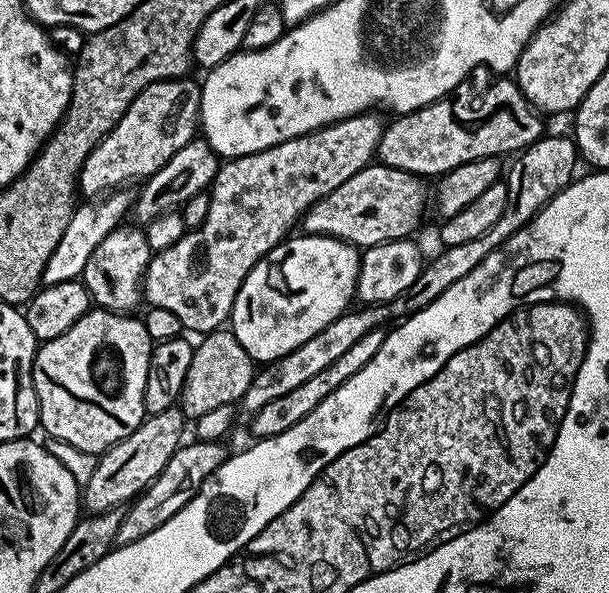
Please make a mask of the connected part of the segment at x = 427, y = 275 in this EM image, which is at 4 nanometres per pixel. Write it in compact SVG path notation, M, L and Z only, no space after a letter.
M545 135L539 137L533 145L529 145L513 161L516 162L513 163L512 170L509 173L507 170L506 173L508 183L506 211L502 211L502 216L495 221L494 227L490 227L490 231L478 235L478 239L470 239L470 243L458 243L441 248L439 250L441 253L433 261L431 258L425 264L414 284L400 297L395 297L391 301L390 309L388 305L349 308L348 312L342 314L338 319L334 319L334 323L322 327L322 331L318 331L318 335L314 335L314 339L306 339L306 343L302 343L302 347L294 347L294 351L282 355L277 361L261 364L252 376L252 382L246 395L242 395L242 399L238 402L239 416L241 413L244 419L251 419L255 413L262 411L262 407L266 407L266 403L287 395L288 392L294 391L294 387L299 387L300 384L314 379L314 375L326 371L326 367L330 367L330 363L336 362L346 351L350 351L350 347L354 347L354 343L358 343L358 339L362 339L362 335L387 326L388 311L391 309L396 319L403 319L415 313L417 309L426 308L434 299L438 299L438 295L442 295L442 291L446 291L446 287L454 287L454 283L458 283L458 279L466 279L466 275L470 275L470 271L474 271L474 267L478 267L478 263L482 263L482 259L486 259L486 255L490 255L490 251L494 251L499 245L506 243L506 239L510 239L510 235L514 235L519 229L526 227L530 223L530 219L534 219L534 215L538 215L538 211L543 205L550 199L554 199L554 195L562 192L578 173L576 170L576 161L578 162L576 143L571 136Z

